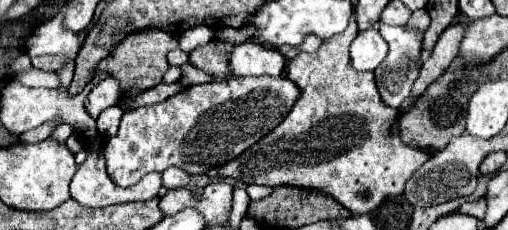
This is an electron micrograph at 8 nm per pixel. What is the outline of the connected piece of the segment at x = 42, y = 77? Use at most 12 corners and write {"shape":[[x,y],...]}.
{"shape":[[42,69],[22,71],[16,79],[30,87],[60,87],[58,75]]}

